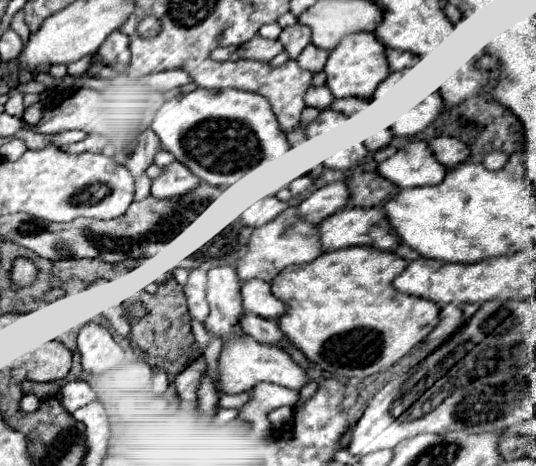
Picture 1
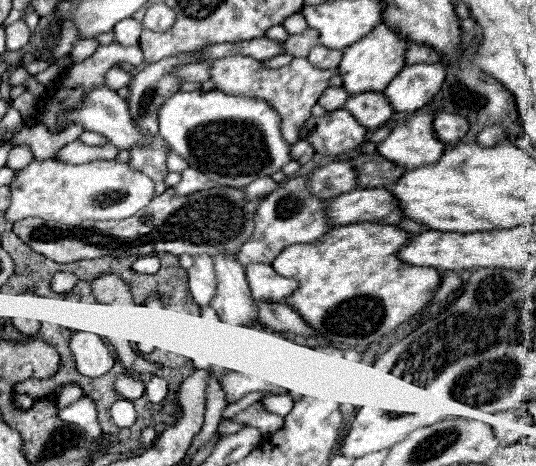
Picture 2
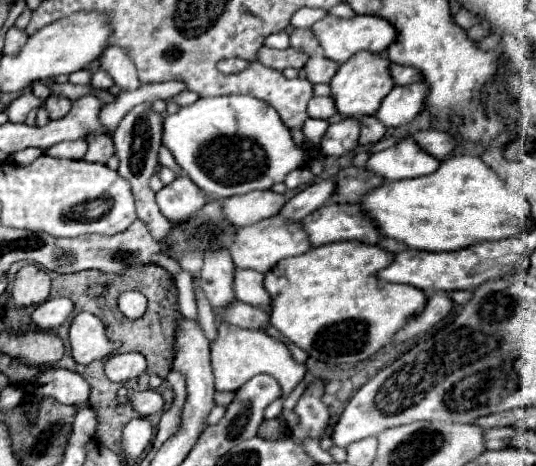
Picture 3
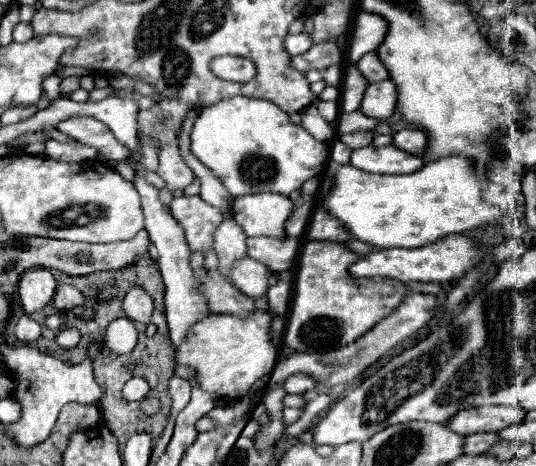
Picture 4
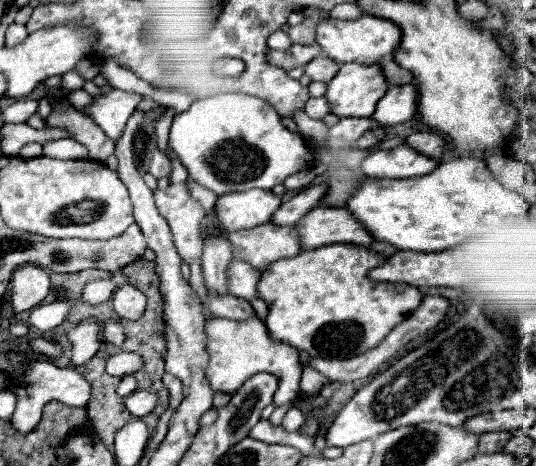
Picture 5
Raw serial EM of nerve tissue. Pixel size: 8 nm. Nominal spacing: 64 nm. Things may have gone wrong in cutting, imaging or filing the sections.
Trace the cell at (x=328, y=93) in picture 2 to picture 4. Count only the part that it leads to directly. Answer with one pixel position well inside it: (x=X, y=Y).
(x=329, y=110)

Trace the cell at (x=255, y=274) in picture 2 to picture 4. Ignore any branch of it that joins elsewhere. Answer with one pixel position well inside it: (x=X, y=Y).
(x=248, y=274)

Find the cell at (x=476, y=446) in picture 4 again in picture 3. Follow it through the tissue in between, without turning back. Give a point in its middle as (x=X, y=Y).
(x=497, y=438)

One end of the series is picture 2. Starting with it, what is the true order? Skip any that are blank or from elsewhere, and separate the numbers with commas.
2, 1, 3, 5, 4

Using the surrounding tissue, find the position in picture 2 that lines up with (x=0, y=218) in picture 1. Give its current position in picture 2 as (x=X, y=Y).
(x=9, y=226)

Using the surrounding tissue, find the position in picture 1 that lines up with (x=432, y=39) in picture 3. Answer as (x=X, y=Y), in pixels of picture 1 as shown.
(x=423, y=26)

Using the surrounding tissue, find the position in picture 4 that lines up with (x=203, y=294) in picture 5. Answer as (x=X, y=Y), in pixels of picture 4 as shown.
(x=214, y=297)

